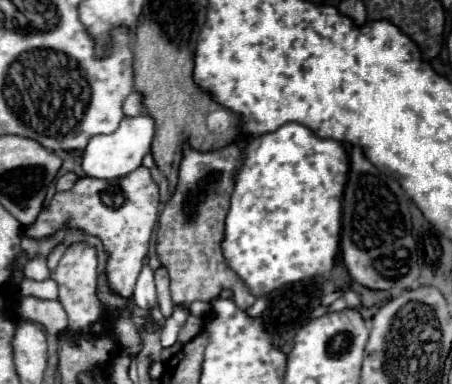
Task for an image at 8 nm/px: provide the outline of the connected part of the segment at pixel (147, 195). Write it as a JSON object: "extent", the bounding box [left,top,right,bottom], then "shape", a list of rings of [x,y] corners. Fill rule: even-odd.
{"extent":[24,166,158,298],"shape":[[[138,166],[134,172],[130,172],[130,176],[122,176],[118,180],[96,180],[96,178],[88,178],[88,176],[76,180],[72,190],[54,194],[50,206],[40,212],[38,220],[30,228],[24,228],[24,234],[40,240],[44,236],[54,234],[56,230],[66,226],[66,222],[68,222],[74,228],[82,228],[86,234],[98,236],[104,242],[104,248],[108,252],[106,272],[108,272],[110,288],[116,294],[130,298],[132,292],[134,292],[138,272],[142,268],[142,260],[148,254],[148,244],[150,244],[150,236],[152,236],[156,220],[158,220],[158,184],[152,180],[150,170],[146,166]]]}

